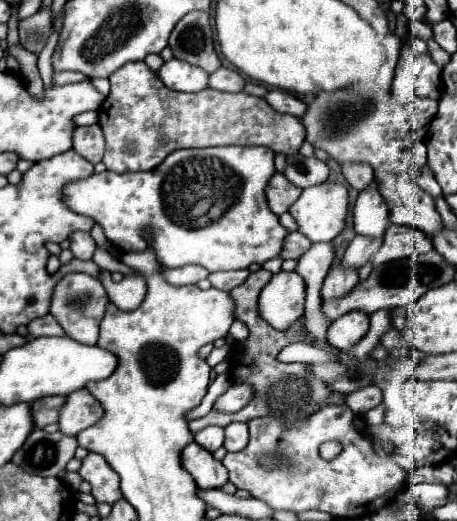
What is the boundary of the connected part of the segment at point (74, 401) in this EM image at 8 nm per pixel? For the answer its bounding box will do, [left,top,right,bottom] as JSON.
[59,391,103,435]

